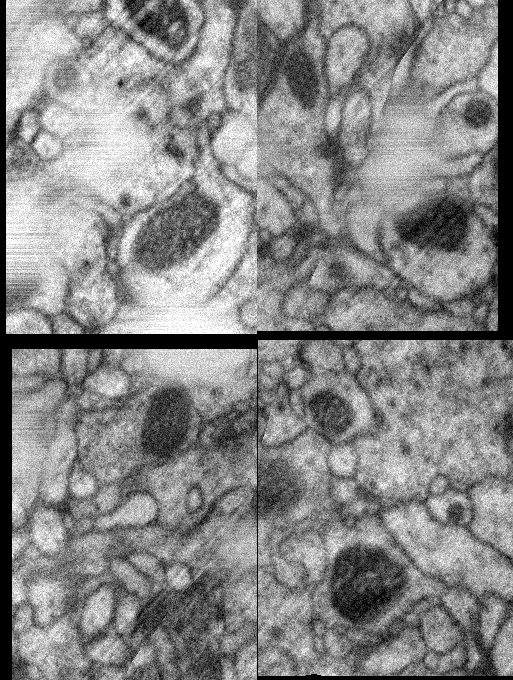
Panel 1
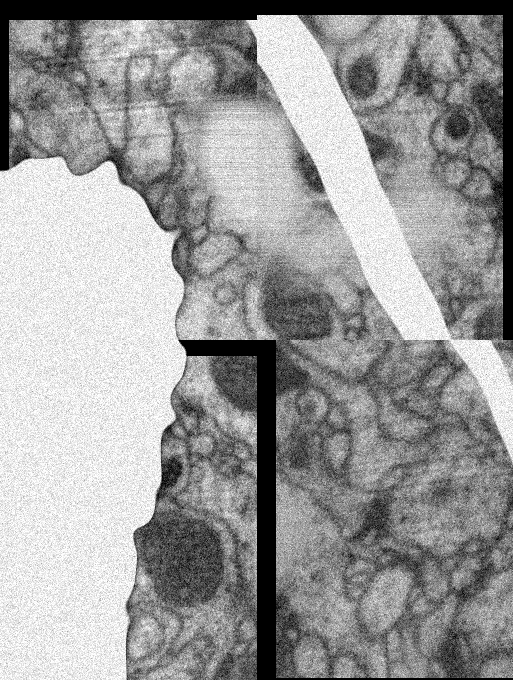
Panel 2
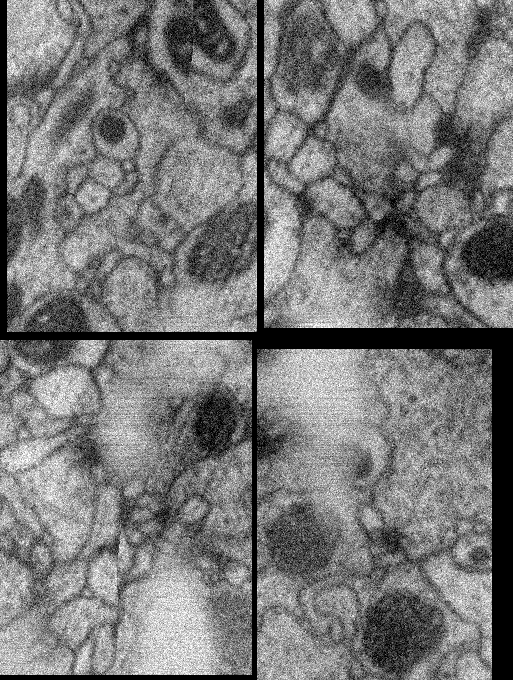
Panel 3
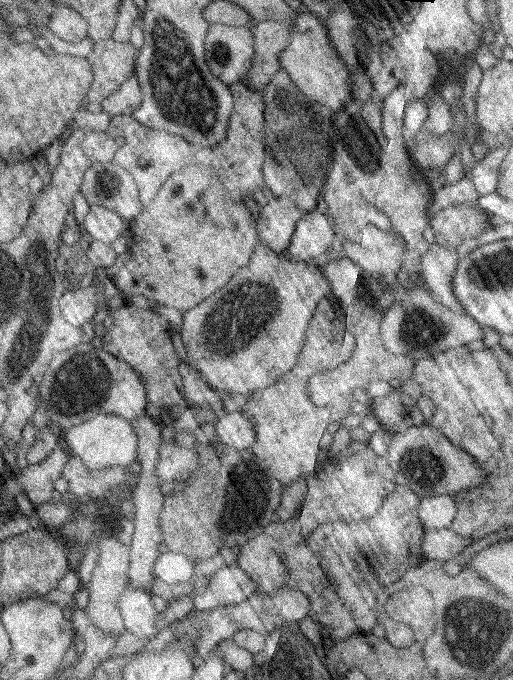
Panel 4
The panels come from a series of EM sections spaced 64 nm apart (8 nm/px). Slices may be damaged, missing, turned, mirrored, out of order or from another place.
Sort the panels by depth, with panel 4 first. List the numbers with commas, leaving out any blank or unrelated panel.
4, 1, 3, 2

